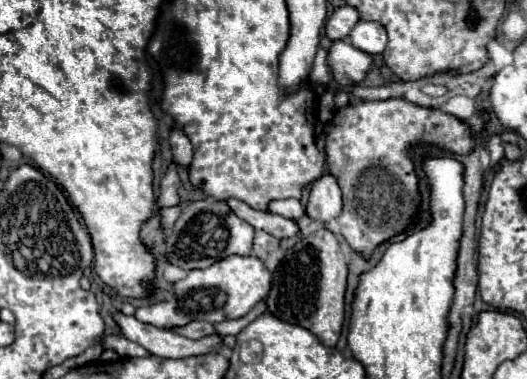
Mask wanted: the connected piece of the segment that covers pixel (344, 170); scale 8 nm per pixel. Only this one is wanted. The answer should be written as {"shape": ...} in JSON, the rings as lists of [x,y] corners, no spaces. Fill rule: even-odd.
{"shape":[[[388,98],[388,100],[364,100],[356,104],[348,104],[344,108],[338,108],[334,118],[324,128],[326,134],[326,162],[328,172],[338,180],[338,186],[342,190],[344,208],[338,216],[340,232],[346,238],[346,242],[364,254],[366,258],[376,250],[376,246],[390,236],[406,230],[412,224],[412,216],[418,210],[420,194],[418,194],[418,178],[414,174],[414,164],[408,156],[408,146],[424,142],[424,144],[436,144],[444,150],[450,150],[454,154],[468,154],[474,148],[474,134],[468,122],[458,120],[442,110],[422,108],[418,104],[412,104],[404,98]]]}

